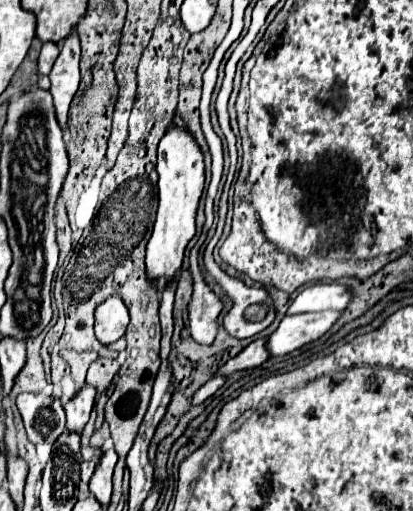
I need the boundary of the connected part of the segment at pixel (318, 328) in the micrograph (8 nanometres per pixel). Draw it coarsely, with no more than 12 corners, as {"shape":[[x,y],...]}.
{"shape":[[340,311],[286,315],[268,335],[272,357],[322,337]]}

